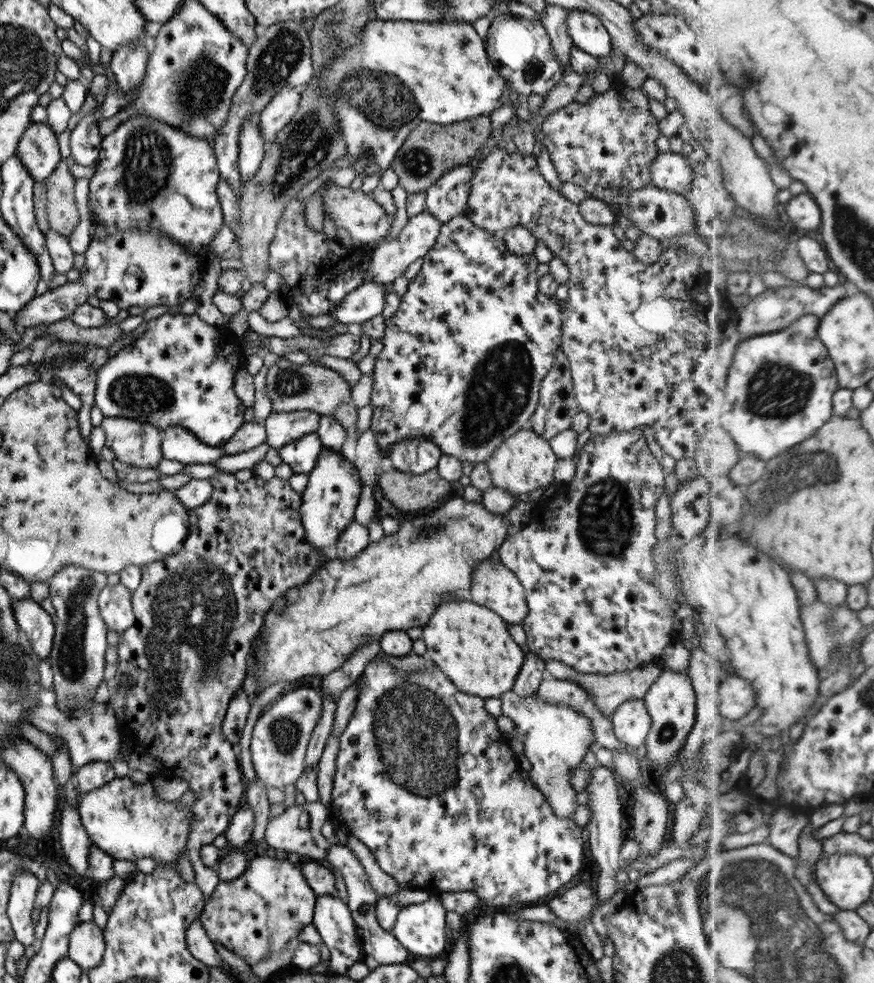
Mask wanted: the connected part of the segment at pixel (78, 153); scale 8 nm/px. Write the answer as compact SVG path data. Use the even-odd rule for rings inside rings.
M95 111L84 116L70 136L72 157L80 166L92 166L98 161L103 137L100 136Z

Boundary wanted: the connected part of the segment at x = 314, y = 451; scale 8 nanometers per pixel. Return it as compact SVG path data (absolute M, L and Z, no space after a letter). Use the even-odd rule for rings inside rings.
M313 432L278 449L284 464L288 464L294 473L309 474L317 463L321 453L319 436Z

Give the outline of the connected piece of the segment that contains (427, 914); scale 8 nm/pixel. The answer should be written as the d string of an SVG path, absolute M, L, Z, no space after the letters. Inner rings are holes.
M431 897L420 904L402 907L397 914L391 934L404 948L409 950L413 958L429 960L444 956L449 949L448 944L446 944L446 915L447 910L437 897Z

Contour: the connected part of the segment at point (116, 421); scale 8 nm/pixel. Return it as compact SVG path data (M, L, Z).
M104 417L105 446L120 462L138 468L156 469L163 459L162 430L146 421L131 418Z

